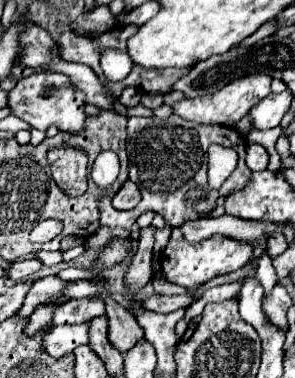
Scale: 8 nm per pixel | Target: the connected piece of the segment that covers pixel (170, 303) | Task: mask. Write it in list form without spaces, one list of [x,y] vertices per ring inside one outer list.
[[[185,292],[181,296],[151,296],[151,298],[143,300],[143,306],[147,306],[153,312],[159,312],[159,314],[169,314],[179,308],[189,308],[189,304],[193,300],[195,300],[193,292]]]

